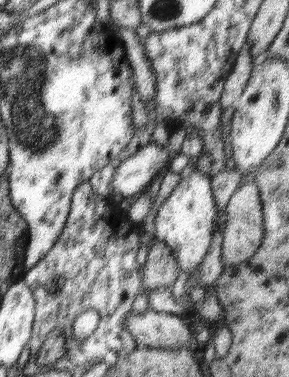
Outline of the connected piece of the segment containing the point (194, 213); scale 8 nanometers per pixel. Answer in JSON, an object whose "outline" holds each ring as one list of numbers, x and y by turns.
{"outline":[[193,170,187,178,180,179,171,196,159,207,153,225,154,238,165,242,169,246,169,252,180,265,181,271,190,274,205,258,221,220,223,218,218,213,209,175,205,176]]}

